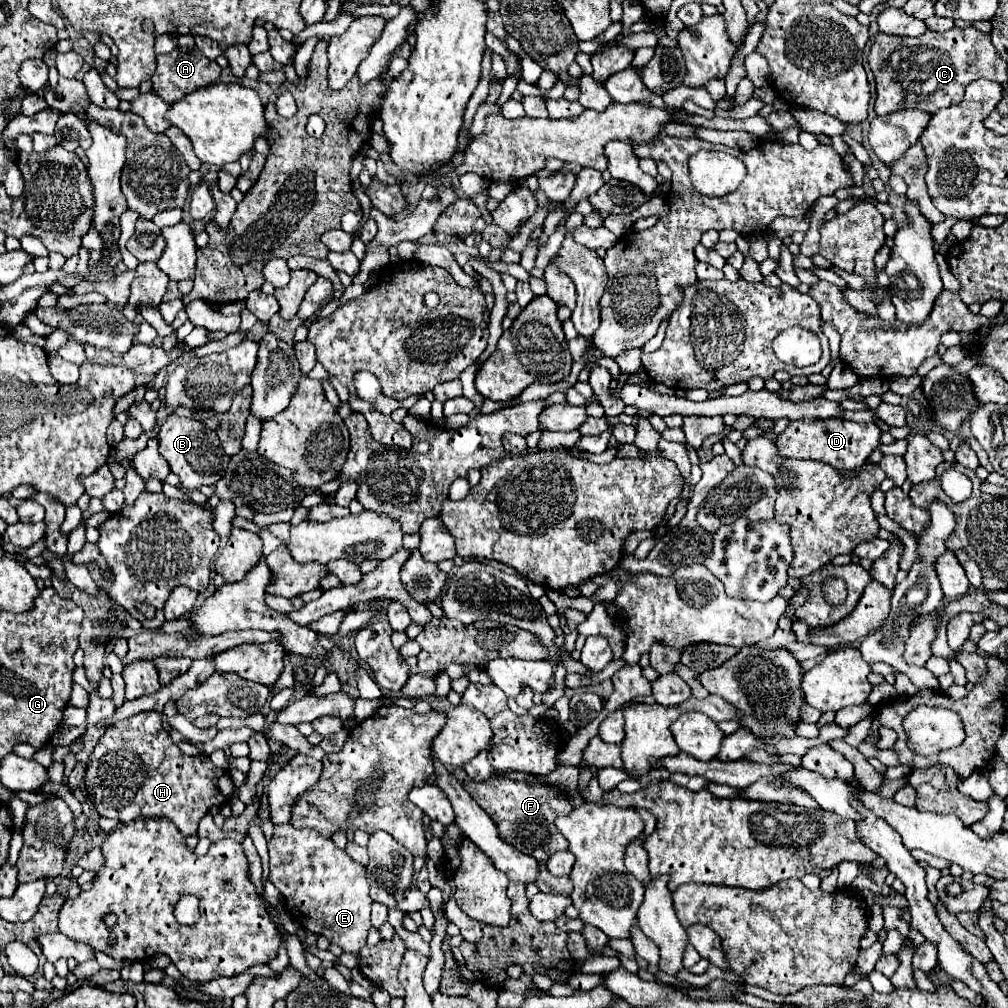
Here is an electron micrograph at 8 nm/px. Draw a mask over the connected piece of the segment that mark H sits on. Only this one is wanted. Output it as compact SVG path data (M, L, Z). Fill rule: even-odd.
M141 712L129 720L117 722L115 726L107 728L89 756L85 786L87 796L99 816L117 818L119 822L133 822L133 818L169 818L177 824L185 838L197 832L199 820L211 808L219 808L233 794L233 782L229 778L229 772L217 768L205 754L185 756L163 730L159 712Z

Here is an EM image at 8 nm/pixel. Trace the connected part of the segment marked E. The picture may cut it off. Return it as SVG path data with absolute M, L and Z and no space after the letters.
M291 824L275 826L267 848L271 858L269 880L281 892L293 920L301 928L317 936L325 936L343 952L359 954L371 928L369 914L373 904L365 868L353 862L343 850L339 850L333 840L327 840L309 828L295 830Z

